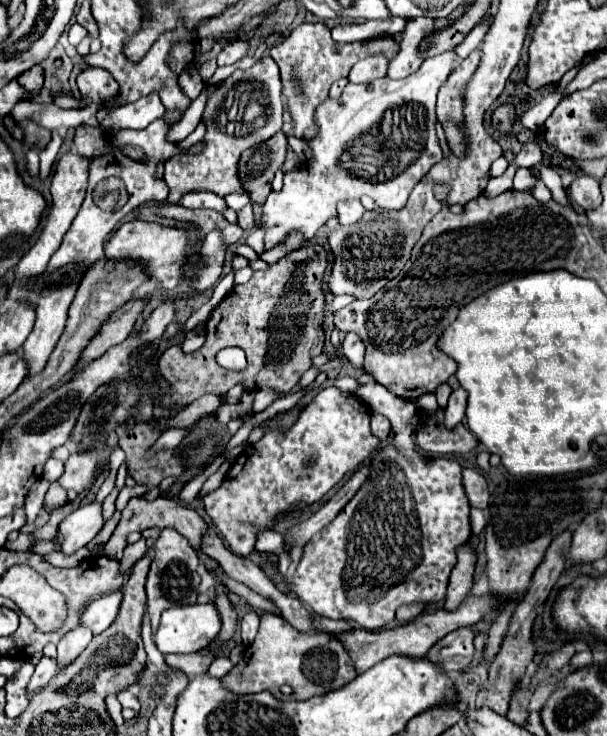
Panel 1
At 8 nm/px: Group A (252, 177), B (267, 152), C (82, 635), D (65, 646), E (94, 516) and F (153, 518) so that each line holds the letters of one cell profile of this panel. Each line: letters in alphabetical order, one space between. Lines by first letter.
A B
C D
E
F

